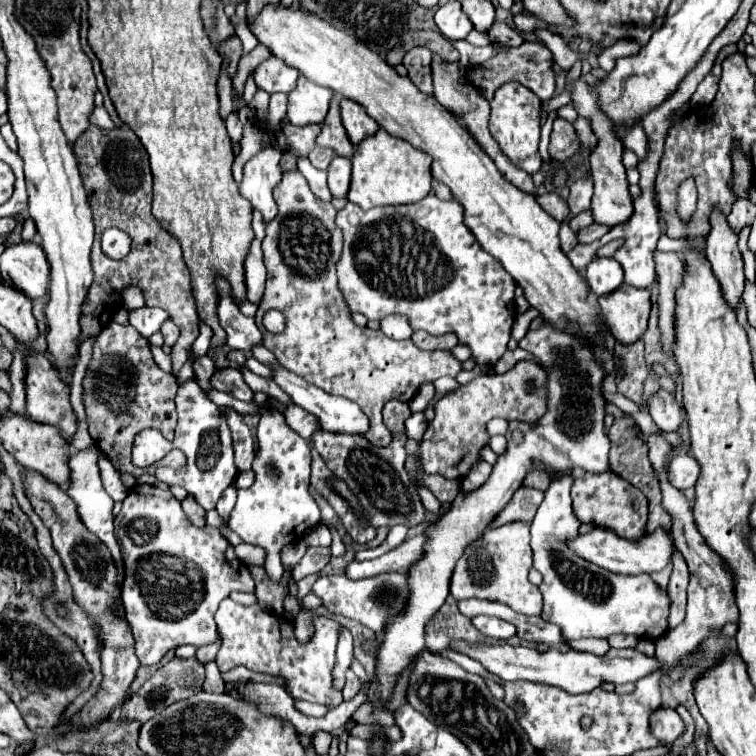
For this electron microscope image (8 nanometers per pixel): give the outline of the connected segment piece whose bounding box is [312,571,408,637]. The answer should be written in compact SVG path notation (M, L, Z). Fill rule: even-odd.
M388 571L360 581L352 581L346 575L318 577L312 591L322 599L324 607L338 607L338 615L346 615L348 619L360 621L380 637L384 633L384 623L388 623L392 615L404 611L404 603L408 603L408 573Z

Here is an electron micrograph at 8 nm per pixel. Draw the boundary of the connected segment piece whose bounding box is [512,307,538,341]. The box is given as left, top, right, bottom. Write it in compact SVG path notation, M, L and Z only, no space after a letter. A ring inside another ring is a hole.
M530 307L526 313L522 313L522 315L518 315L518 317L514 319L512 337L514 337L516 341L520 341L520 339L522 339L522 337L528 333L528 325L530 325L530 321L532 321L534 317L538 317L538 311Z

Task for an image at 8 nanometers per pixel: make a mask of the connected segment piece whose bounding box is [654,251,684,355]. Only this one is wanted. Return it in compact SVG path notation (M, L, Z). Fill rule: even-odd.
M656 251L656 273L658 273L658 285L660 285L660 295L658 295L658 307L660 307L660 331L662 331L662 345L664 353L672 355L674 349L674 291L682 283L682 273L684 273L684 263L676 253L662 253Z

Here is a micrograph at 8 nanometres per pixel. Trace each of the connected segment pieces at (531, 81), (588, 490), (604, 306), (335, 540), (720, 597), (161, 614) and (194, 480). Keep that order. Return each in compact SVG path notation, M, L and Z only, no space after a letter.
M522 43L520 47L514 49L504 49L500 51L500 55L496 55L494 59L486 61L484 65L480 65L478 69L474 69L468 79L470 83L474 83L478 89L484 91L486 99L492 99L494 91L510 81L516 81L528 89L532 89L542 101L552 99L554 93L554 73L552 73L552 51L548 47L544 47L542 43Z
M584 473L576 477L572 487L574 499L574 515L580 523L590 523L594 527L604 527L618 533L624 539L636 541L646 535L646 521L648 521L648 501L640 493L640 489L624 483L616 473Z
M622 283L616 291L598 297L598 303L610 333L618 343L628 345L644 335L652 307L650 289L628 287Z
M328 527L330 529L330 533L332 533L332 555L334 557L338 557L338 555L344 555L344 541L342 541L342 535L338 533L338 529L336 527Z
M658 433L648 437L648 459L650 459L650 463L652 463L654 471L656 471L658 481L660 481L664 509L672 515L670 535L674 539L676 549L684 555L686 565L690 569L688 613L686 613L686 619L676 629L668 631L666 635L662 635L656 641L654 657L660 659L662 667L668 671L668 667L672 667L672 663L678 663L686 653L696 649L698 643L710 633L710 629L718 629L718 627L726 625L728 621L736 623L738 621L738 607L736 607L734 589L732 589L732 575L728 575L728 571L722 567L722 559L716 553L712 553L712 549L706 545L704 537L696 529L692 507L690 507L688 499L684 497L684 493L680 489L672 487L672 483L668 481L668 463L672 459L672 445L662 435L658 435Z
M152 485L132 487L130 495L122 503L122 511L114 519L114 525L126 569L122 601L136 641L134 649L140 665L156 665L170 649L178 649L180 645L202 647L206 643L214 643L214 613L220 601L226 599L230 591L254 591L250 569L236 557L236 553L232 551L234 547L222 537L216 527L206 525L200 529L190 525L180 507L180 501L170 491L162 491Z
M188 381L178 387L176 409L178 409L178 427L176 427L174 447L184 451L186 465L180 471L180 477L174 477L174 471L170 471L170 467L158 467L156 477L164 483L184 487L204 509L214 509L222 491L228 489L238 475L234 465L234 449L228 423L220 415L220 407L214 405L202 393L196 381Z

